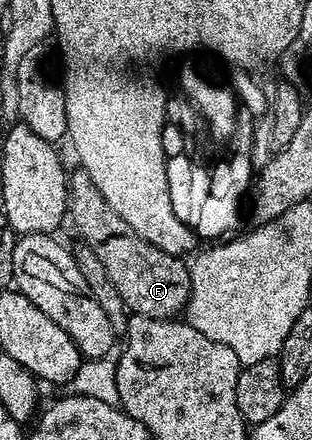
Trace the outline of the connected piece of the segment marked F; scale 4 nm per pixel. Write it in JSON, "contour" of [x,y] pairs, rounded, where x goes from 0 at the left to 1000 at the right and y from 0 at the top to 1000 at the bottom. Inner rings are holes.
{"contour":[[[253,382],[221,405],[221,450],[234,477],[253,484],[253,523],[279,541],[343,541],[304,575],[324,589],[349,630],[375,650],[410,707],[465,723],[561,723],[612,677],[612,614],[571,577],[545,577],[465,548],[429,527],[356,532],[356,523],[410,520],[407,502],[330,452],[279,389]]]}

